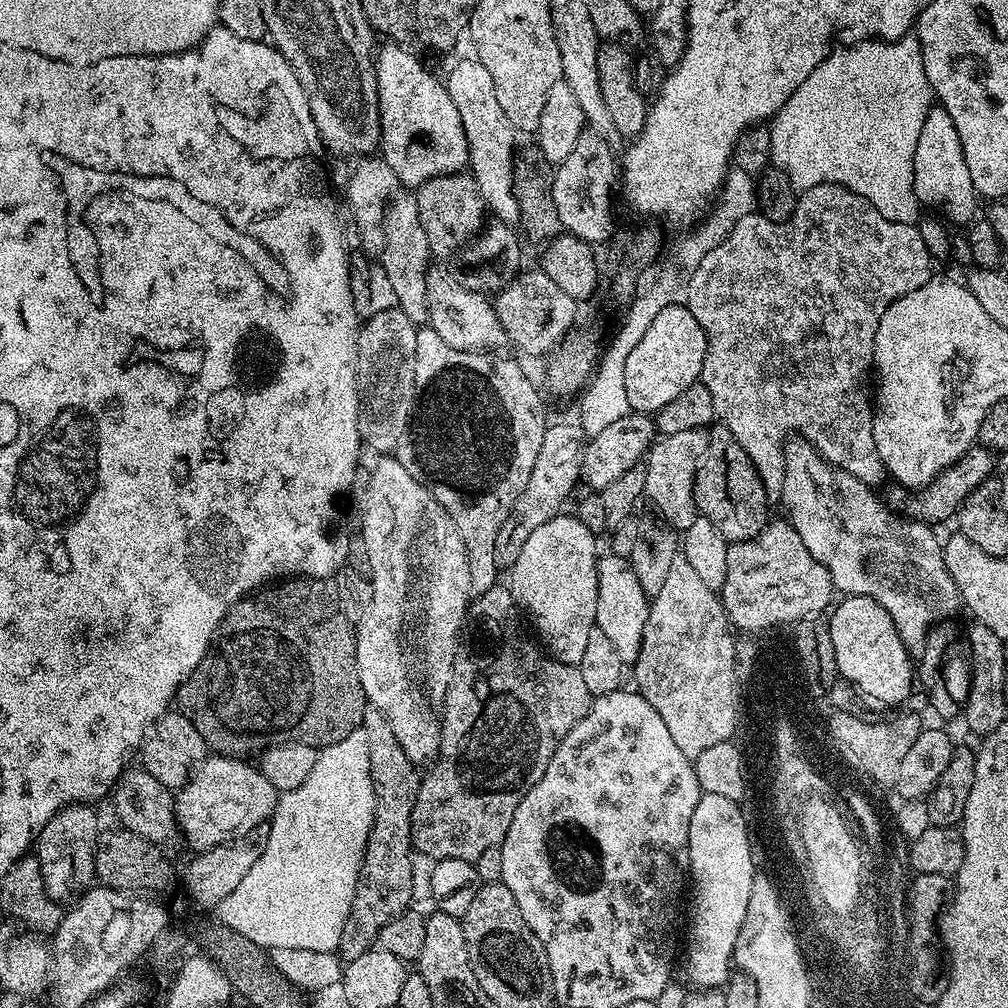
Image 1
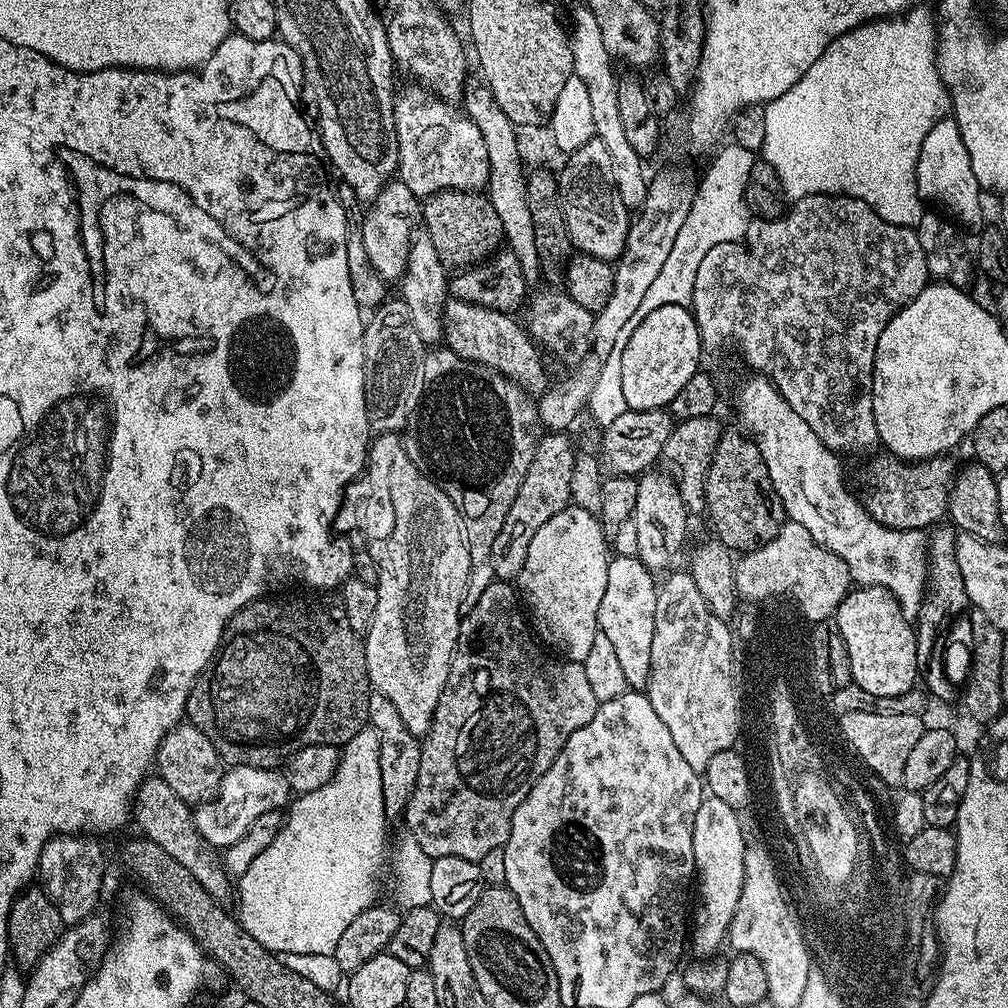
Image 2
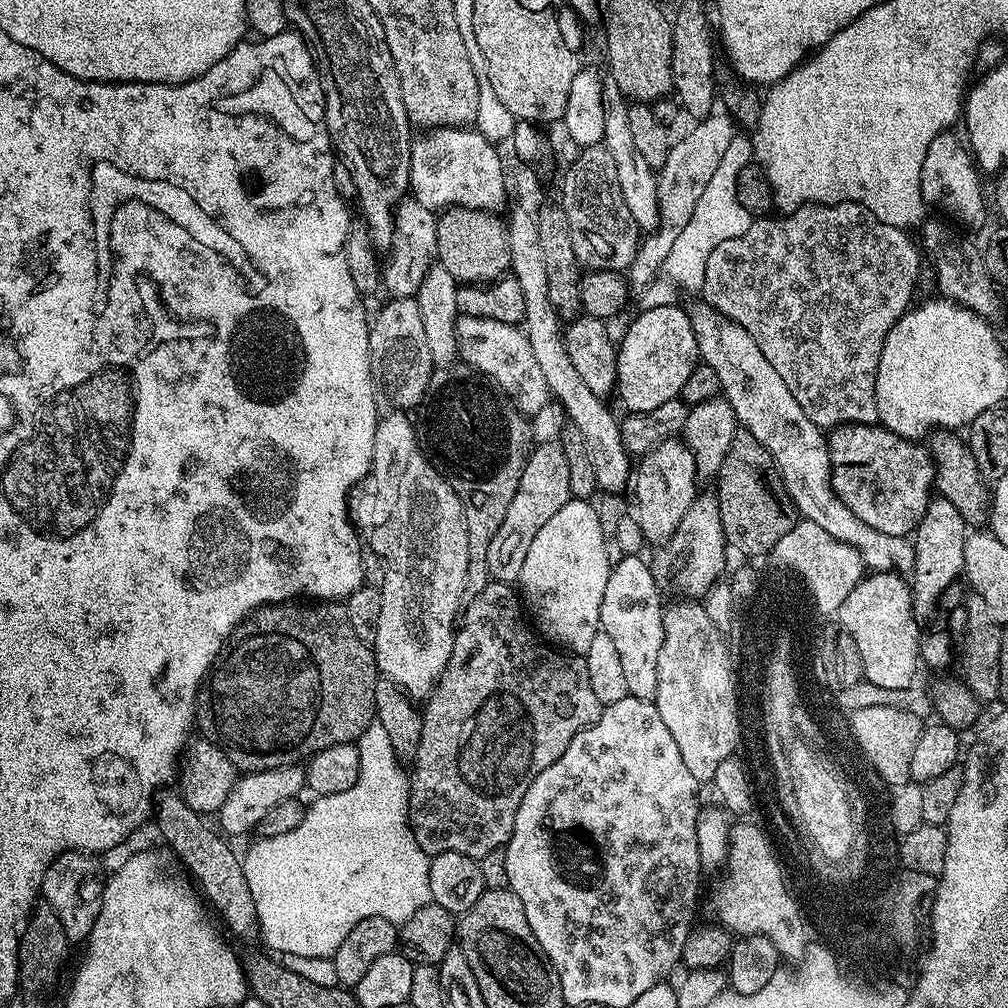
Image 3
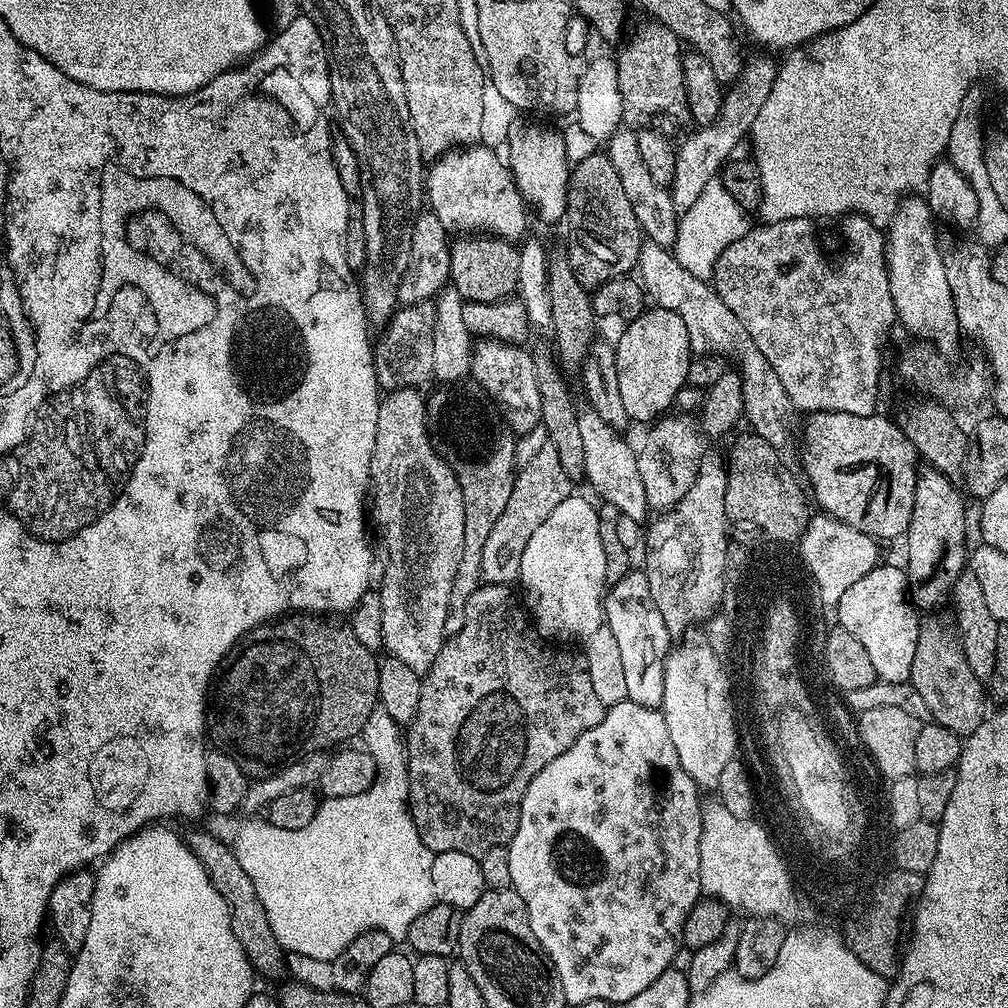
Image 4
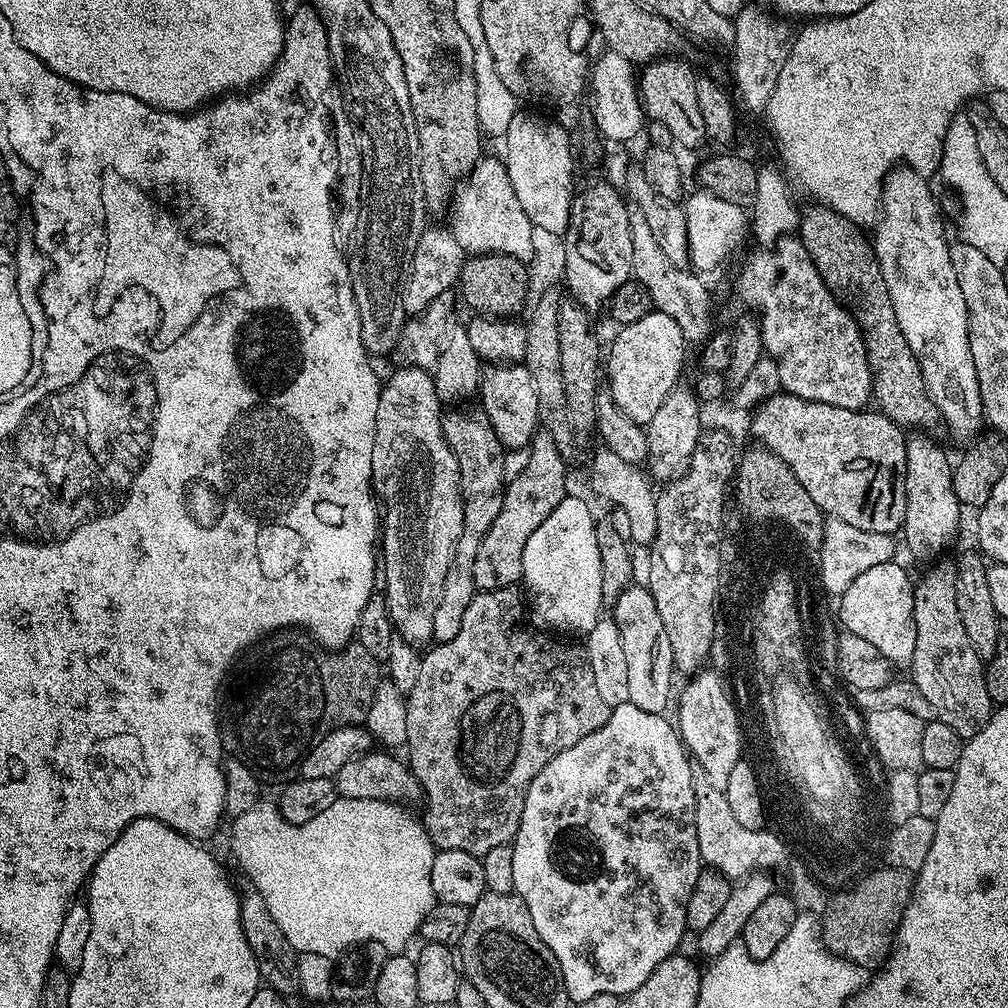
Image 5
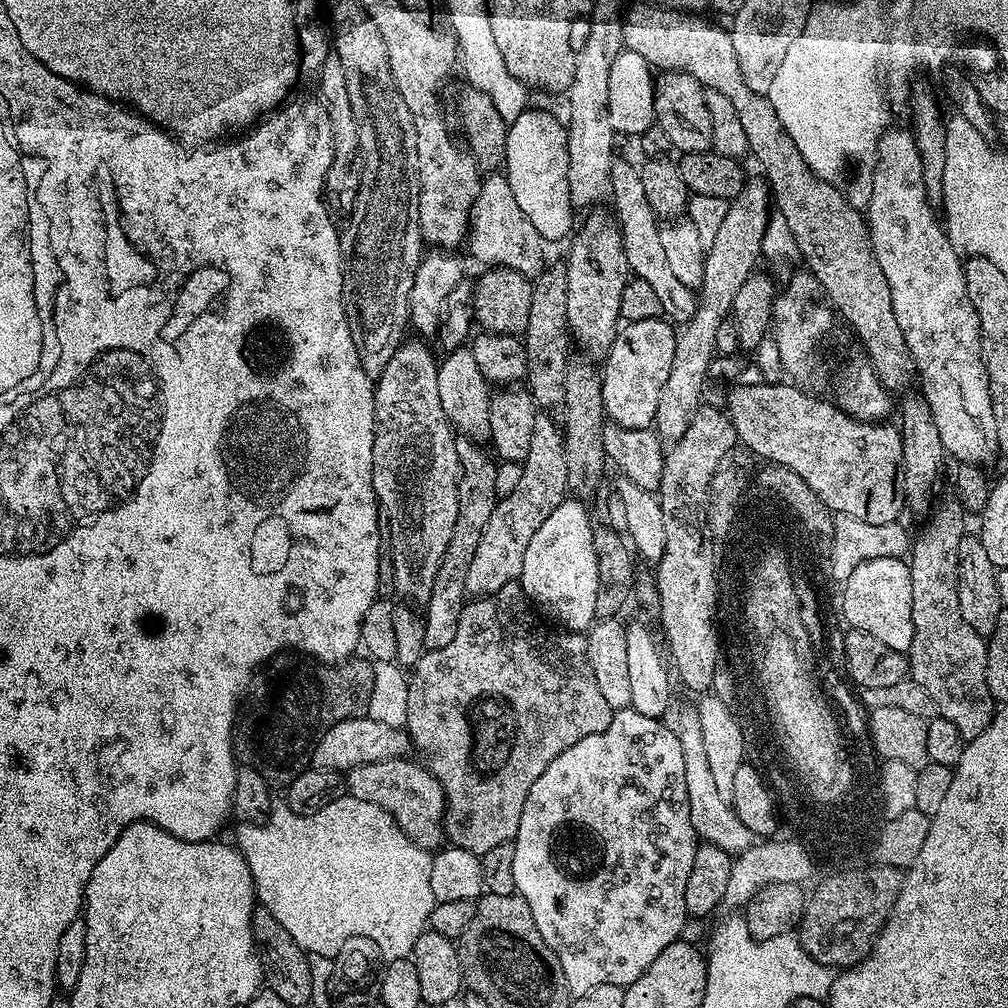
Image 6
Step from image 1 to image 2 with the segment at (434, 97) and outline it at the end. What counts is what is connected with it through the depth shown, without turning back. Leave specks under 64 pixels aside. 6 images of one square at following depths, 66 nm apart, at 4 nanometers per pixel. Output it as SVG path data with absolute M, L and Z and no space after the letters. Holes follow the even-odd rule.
M411 86L403 93L397 95L396 105L394 106L394 126L396 127L396 141L398 142L398 179L418 198L427 198L436 192L442 192L445 188L453 188L455 192L474 192L483 189L488 182L488 159L486 158L486 144L482 142L482 132L478 126L467 116L455 103L434 98L432 93L426 88Z

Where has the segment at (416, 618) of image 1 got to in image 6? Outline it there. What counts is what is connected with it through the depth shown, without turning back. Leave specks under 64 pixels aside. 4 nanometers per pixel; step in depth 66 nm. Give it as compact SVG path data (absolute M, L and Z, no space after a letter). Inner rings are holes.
M405 339L398 350L394 350L394 358L386 362L386 370L382 370L374 384L376 437L372 485L386 525L386 554L393 560L395 595L409 605L427 606L430 592L434 590L434 578L438 578L438 566L442 566L446 546L450 546L450 534L454 534L454 524L458 522L460 459L453 426L442 410L442 401L438 399L437 357L432 357L432 352L426 345L419 344L424 342L416 340Z

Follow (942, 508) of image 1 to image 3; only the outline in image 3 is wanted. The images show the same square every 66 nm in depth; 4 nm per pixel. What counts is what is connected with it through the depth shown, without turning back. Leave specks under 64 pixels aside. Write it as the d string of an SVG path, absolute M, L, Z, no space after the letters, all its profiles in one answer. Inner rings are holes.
M879 423L875 424L845 424L833 429L827 437L828 450L831 454L832 476L831 484L835 493L838 494L842 502L846 504L847 508L859 521L866 522L866 526L874 526L874 530L882 530L882 534L894 534L895 536L911 537L917 526L922 522L922 518L926 514L928 504L934 499L934 485L936 482L936 463L932 461L932 454L928 451L923 443L914 440L904 440L898 434L894 434L881 426Z

